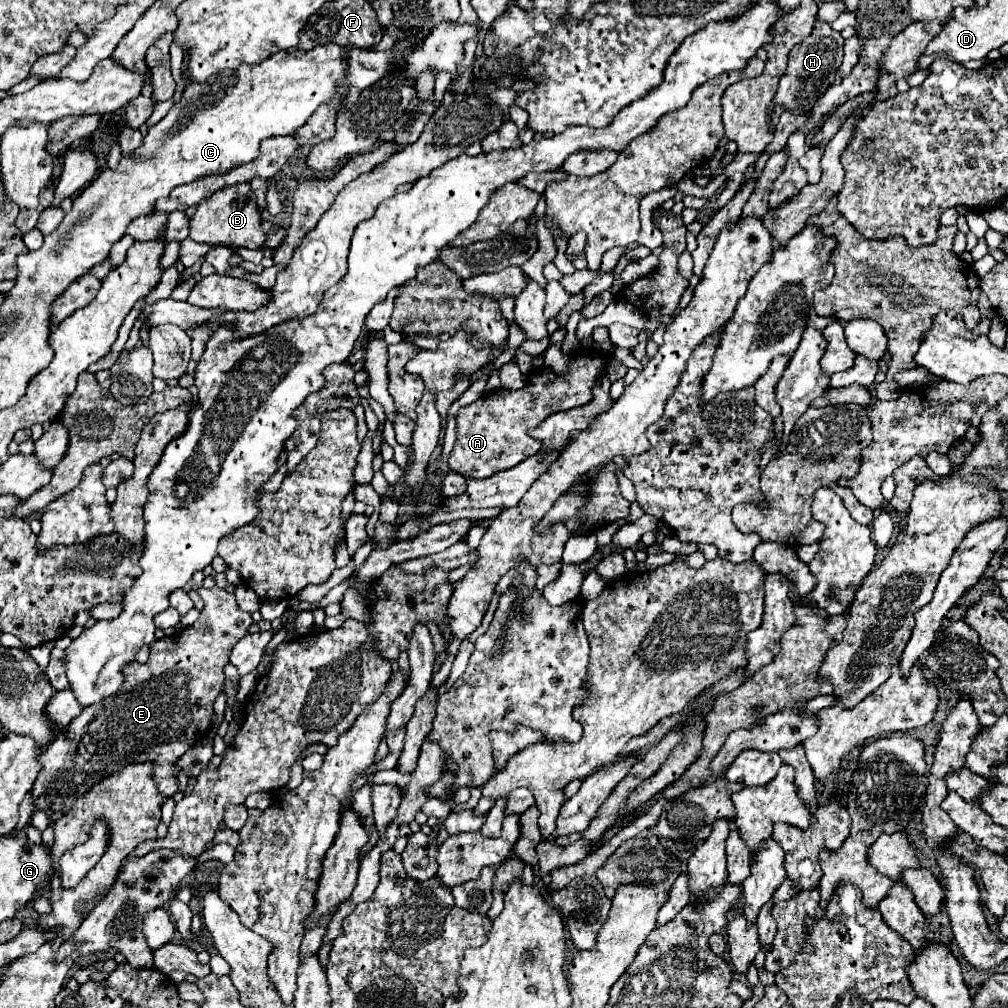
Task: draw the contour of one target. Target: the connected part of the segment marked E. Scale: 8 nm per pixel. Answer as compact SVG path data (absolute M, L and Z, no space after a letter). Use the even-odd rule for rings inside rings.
M217 586L209 590L199 588L197 592L205 602L197 622L171 638L153 642L145 664L135 660L127 664L123 668L123 688L107 696L107 700L83 708L65 728L63 736L51 742L39 756L43 768L31 790L37 810L69 812L103 776L145 760L153 762L155 782L161 794L173 796L179 790L173 766L209 734L213 726L213 702L225 682L223 668L229 664L231 648L253 624L251 614L237 606L235 594Z

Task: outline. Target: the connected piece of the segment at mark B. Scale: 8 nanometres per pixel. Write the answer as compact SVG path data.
M249 184L227 186L215 192L211 198L203 200L191 218L189 236L195 242L205 242L205 244L231 244L239 248L261 248L265 242L265 236L261 232L261 214L255 206L255 196Z

